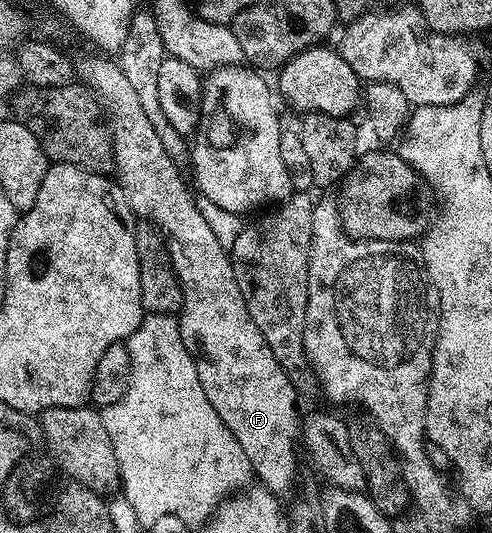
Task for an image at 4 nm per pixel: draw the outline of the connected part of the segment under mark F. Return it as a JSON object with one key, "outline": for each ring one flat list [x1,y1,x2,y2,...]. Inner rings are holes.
{"outline":[[113,58,78,59,77,70,86,80,85,86,96,96,105,118,108,120,110,137,114,145,114,171,116,182,122,188,131,212,139,220,154,224,166,240,166,248,174,271,178,274,178,283,182,287,182,309,178,312,178,328,184,341,184,349,192,357,196,365,196,373,200,376,200,385,204,385,204,394,212,409,216,409,220,421,228,425,232,437,240,441,240,449,244,449,244,457,248,457,250,470,257,482,271,492,282,497,285,491,294,487,294,478,298,475,298,451,300,455,300,414,297,403,300,396,295,391,290,378,284,369,272,357,272,349,268,349,268,341,264,341,264,333,256,329,256,321,252,321,252,313,244,305,244,297,240,293,240,285,236,285,236,273,232,269,230,252,221,247,212,233,211,226,204,221,198,211,197,198,190,196,182,175,178,172,175,156,164,149,164,141,156,137,156,129,152,129,152,121,148,121,148,113,140,106,132,84,124,77,124,69]]}

